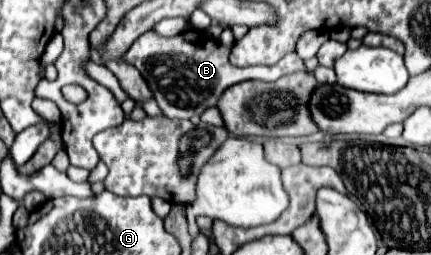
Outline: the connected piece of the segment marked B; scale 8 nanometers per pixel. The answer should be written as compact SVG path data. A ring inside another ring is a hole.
M186 30L178 36L166 38L156 32L144 32L136 42L130 46L130 50L124 54L124 60L134 64L146 84L150 86L156 104L168 118L192 118L200 116L206 108L216 106L222 92L238 82L246 80L264 80L274 82L286 74L306 70L304 62L296 52L290 52L274 66L248 66L238 68L232 66L228 60L230 48L222 46L220 42L214 44L214 38L200 30Z

